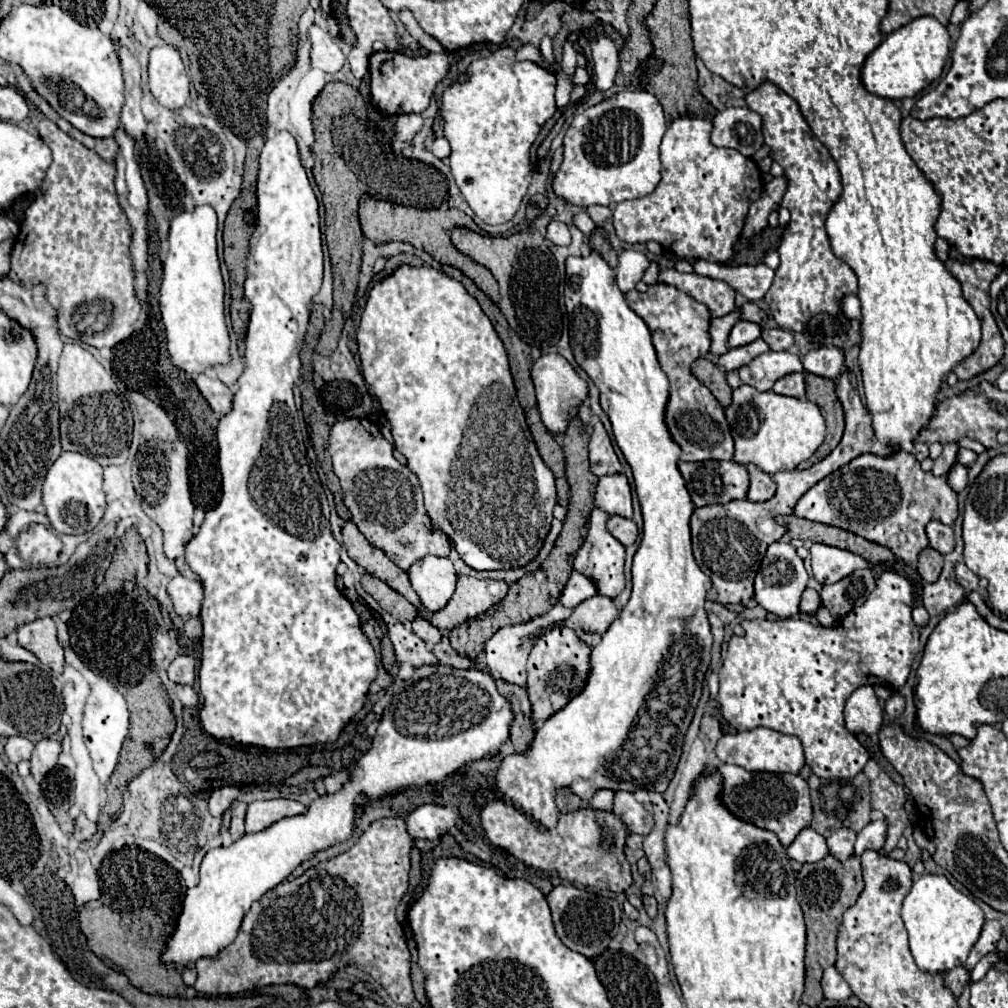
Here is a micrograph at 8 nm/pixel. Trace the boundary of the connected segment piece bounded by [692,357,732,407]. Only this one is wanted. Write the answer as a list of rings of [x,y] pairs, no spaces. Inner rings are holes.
[[[700,357],[692,363],[692,373],[714,393],[714,397],[720,401],[720,405],[728,407],[732,401],[732,387],[726,381],[726,373],[720,371],[718,365],[712,361]]]

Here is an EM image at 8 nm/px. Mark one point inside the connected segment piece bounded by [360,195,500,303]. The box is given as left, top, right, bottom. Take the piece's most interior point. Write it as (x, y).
(381, 222)

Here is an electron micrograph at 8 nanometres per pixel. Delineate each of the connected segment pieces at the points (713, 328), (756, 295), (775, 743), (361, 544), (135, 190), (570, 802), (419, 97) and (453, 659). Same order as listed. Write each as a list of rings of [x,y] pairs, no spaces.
[[[734,309],[724,317],[716,317],[710,321],[710,337],[712,337],[712,347],[710,351],[716,355],[724,355],[728,351],[728,335],[732,331],[732,327],[736,325],[736,321],[740,321],[742,311]]]
[[[694,261],[694,271],[698,275],[732,283],[736,291],[740,291],[740,294],[750,301],[762,299],[774,281],[774,271],[766,267],[764,263],[754,265],[754,267],[748,267],[748,265],[726,267],[726,265],[710,263],[710,261]]]
[[[756,727],[752,731],[744,733],[728,733],[724,735],[716,745],[716,755],[722,763],[740,765],[746,771],[770,771],[770,773],[800,773],[800,769],[806,765],[802,743],[798,737],[782,735],[778,731]]]
[[[352,521],[344,523],[342,535],[344,535],[344,545],[346,545],[346,551],[348,551],[348,557],[352,561],[356,561],[366,573],[378,577],[388,587],[392,587],[394,591],[398,591],[400,595],[404,595],[418,609],[418,613],[424,619],[430,619],[430,615],[426,613],[426,609],[420,605],[418,595],[414,593],[408,575],[402,573],[402,569],[398,569],[398,565],[394,565],[380,549],[374,549]]]
[[[118,127],[112,135],[120,147],[118,155],[116,155],[116,189],[118,189],[118,201],[124,209],[124,213],[130,217],[132,229],[134,229],[134,241],[132,241],[132,261],[134,261],[134,269],[136,269],[136,291],[138,291],[138,299],[142,301],[142,307],[146,309],[146,287],[148,287],[148,279],[146,279],[146,267],[148,267],[148,223],[146,223],[146,213],[148,213],[148,197],[146,197],[146,189],[140,177],[140,169],[136,165],[134,159],[134,139],[128,137],[128,133]]]
[[[560,789],[558,795],[556,795],[556,805],[558,805],[558,809],[564,813],[564,811],[580,809],[584,803],[582,803],[582,799],[580,799],[576,793],[572,793],[572,791],[568,791],[568,789]]]
[[[384,51],[370,55],[370,75],[372,75],[372,101],[392,115],[400,113],[422,113],[428,109],[436,85],[448,75],[450,59],[448,53],[430,53],[426,57],[406,57],[402,53]]]
[[[442,637],[440,643],[434,645],[432,653],[438,657],[438,661],[442,665],[450,665],[450,667],[458,667],[458,669],[466,669],[466,667],[476,667],[476,663],[472,663],[468,657],[462,657],[458,653],[454,653],[454,649],[450,647],[448,639]]]

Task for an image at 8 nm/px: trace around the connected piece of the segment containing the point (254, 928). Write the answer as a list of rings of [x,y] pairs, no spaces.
[[[402,817],[378,819],[364,831],[360,841],[350,851],[326,863],[318,863],[294,881],[276,885],[246,913],[234,943],[224,947],[218,957],[206,957],[196,963],[198,981],[194,989],[211,996],[234,995],[261,988],[262,985],[284,983],[292,983],[302,989],[314,989],[316,985],[326,983],[338,967],[356,965],[360,971],[376,979],[388,991],[392,1001],[410,1007],[414,1003],[410,983],[410,953],[394,911],[408,891],[412,845],[414,841],[406,833],[406,823]]]

